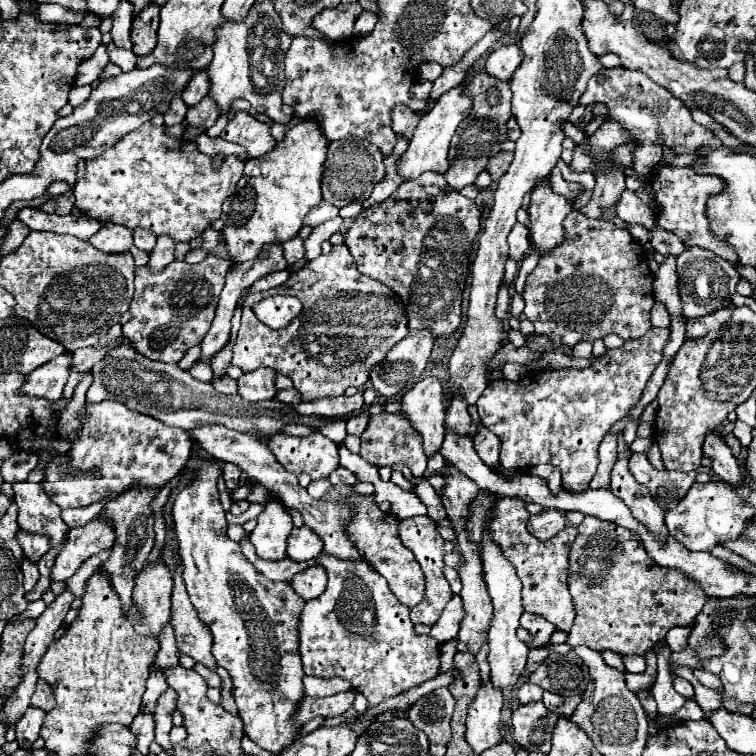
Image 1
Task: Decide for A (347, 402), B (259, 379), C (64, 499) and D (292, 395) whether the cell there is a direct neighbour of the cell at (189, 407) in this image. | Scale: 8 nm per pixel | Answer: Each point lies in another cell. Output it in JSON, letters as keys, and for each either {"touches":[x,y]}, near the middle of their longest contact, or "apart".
{"A":{"touches":[295,412]},"B":{"touches":[253,401]},"C":{"touches":[140,413]},"D":{"touches":[282,402]}}

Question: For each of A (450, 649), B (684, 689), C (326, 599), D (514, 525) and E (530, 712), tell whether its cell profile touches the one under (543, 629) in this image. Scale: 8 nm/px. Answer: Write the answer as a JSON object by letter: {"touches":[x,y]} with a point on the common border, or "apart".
{"A":"apart","B":"apart","C":"apart","D":{"touches":[542,617]},"E":"apart"}

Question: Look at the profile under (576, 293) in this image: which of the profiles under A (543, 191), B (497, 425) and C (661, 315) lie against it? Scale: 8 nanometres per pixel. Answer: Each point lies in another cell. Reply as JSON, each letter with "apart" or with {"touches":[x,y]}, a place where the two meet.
{"A":{"touches":[563,234]},"B":{"touches":[640,336]},"C":{"touches":[650,314]}}

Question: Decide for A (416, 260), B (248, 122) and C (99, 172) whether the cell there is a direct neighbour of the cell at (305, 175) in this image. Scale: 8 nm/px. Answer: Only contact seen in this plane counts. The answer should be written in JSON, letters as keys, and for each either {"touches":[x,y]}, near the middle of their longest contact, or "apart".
{"A":"apart","B":{"touches":[264,153]},"C":{"touches":[234,190]}}

